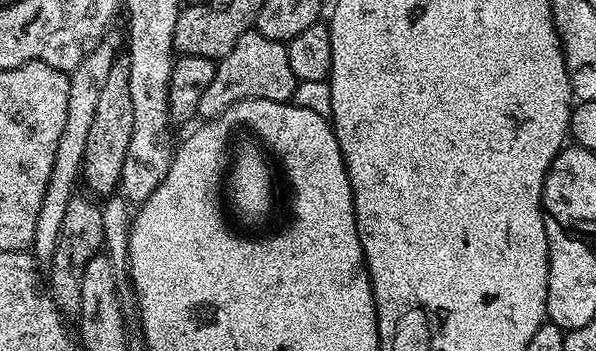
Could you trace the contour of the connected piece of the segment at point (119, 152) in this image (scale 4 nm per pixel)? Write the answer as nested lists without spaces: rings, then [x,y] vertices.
[[[116,57],[109,77],[101,87],[93,124],[89,127],[89,140],[85,144],[81,178],[91,188],[92,195],[105,198],[112,195],[119,186],[122,165],[128,155],[129,140],[133,136],[133,96],[129,92],[129,60]]]

